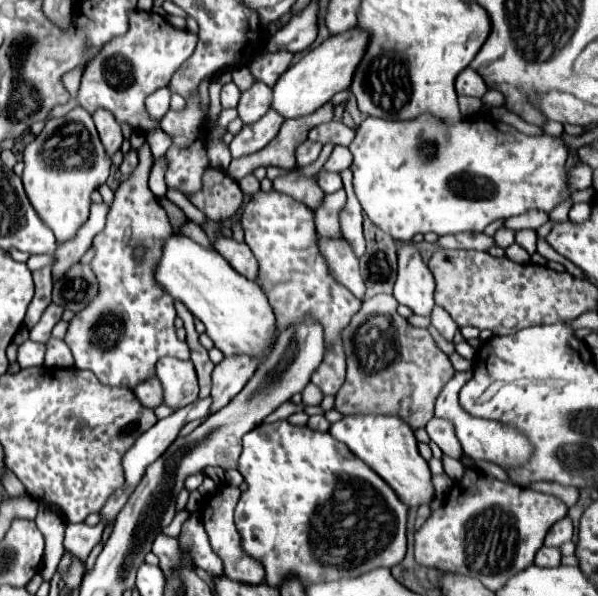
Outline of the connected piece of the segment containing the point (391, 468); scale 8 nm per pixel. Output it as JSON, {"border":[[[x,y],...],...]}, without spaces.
{"border":[[[373,413],[345,415],[341,421],[331,423],[329,433],[337,441],[345,443],[381,479],[385,479],[405,505],[409,505],[409,507],[423,505],[433,497],[431,473],[429,473],[427,461],[419,455],[415,433],[397,415],[373,415]]]}

